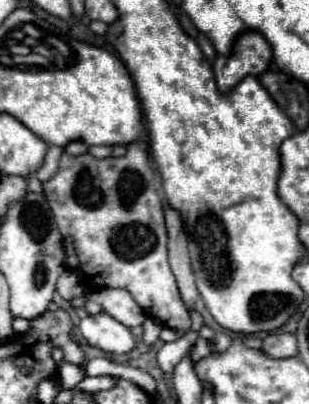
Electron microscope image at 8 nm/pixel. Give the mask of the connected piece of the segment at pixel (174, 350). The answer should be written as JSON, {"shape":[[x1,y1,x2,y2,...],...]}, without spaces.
{"shape":[[190,330,188,334,184,334,182,338,174,340,174,342,166,342,160,352,158,352,158,364,164,372,172,372,172,368,184,358,190,356,192,352,192,342,194,342,194,332]]}

